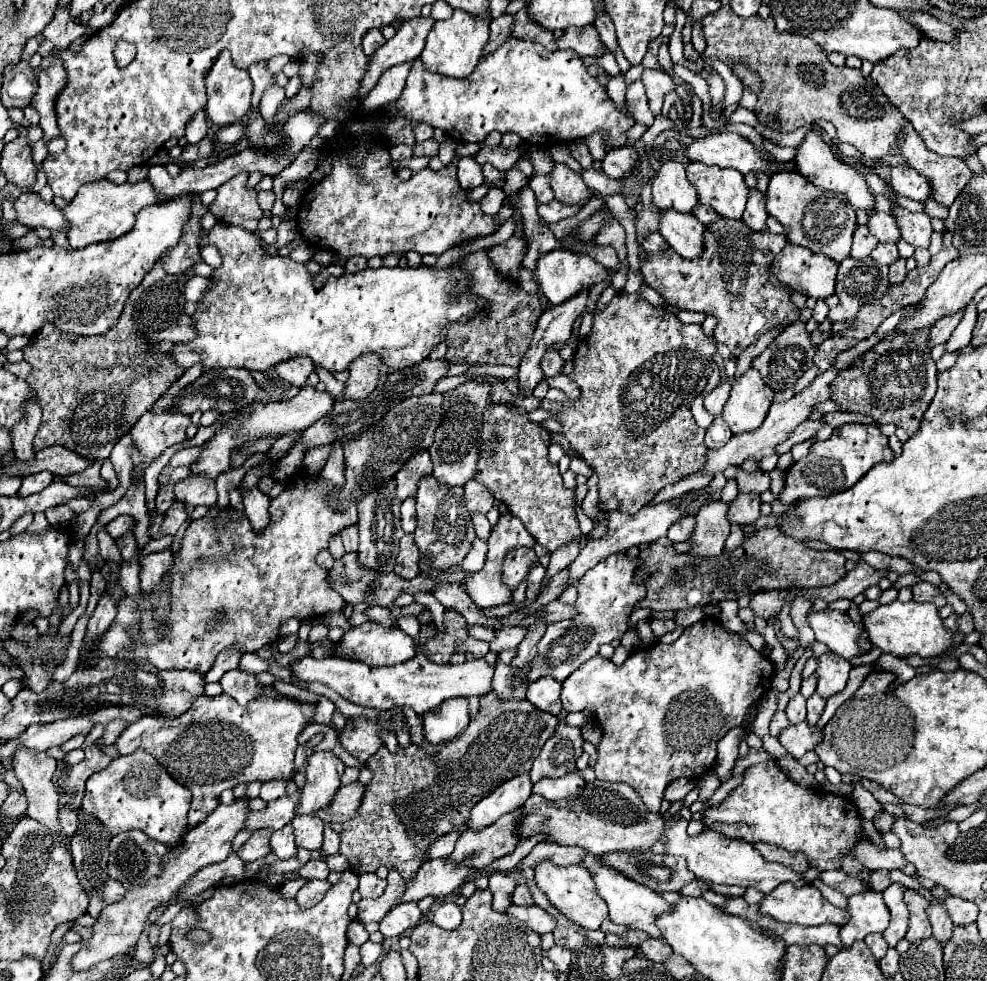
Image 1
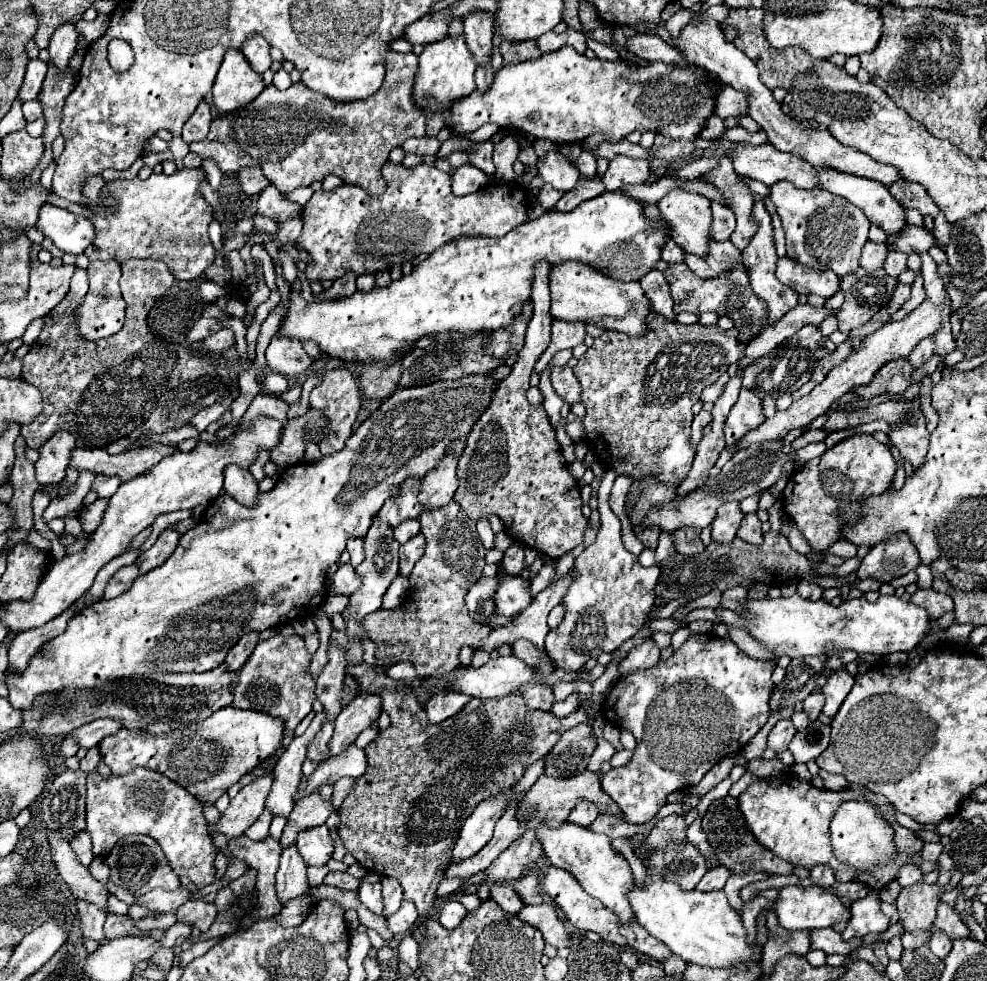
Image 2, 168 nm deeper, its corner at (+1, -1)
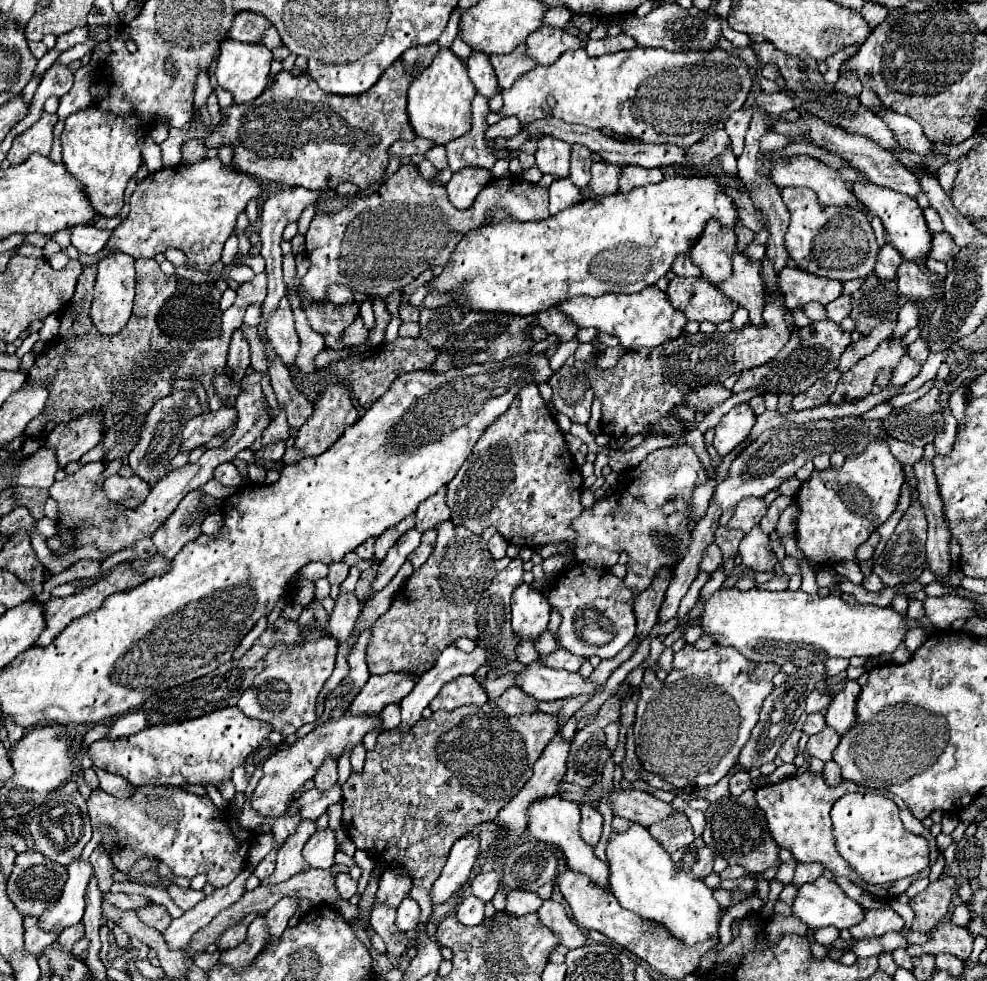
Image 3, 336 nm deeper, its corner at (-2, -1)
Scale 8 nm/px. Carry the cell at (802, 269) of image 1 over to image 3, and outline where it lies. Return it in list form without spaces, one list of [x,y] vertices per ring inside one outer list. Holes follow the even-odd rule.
[[[788,266],[778,272],[778,284],[780,284],[780,288],[782,288],[784,296],[786,296],[786,306],[790,310],[794,310],[798,306],[804,306],[806,302],[812,302],[812,300],[816,300],[816,302],[826,306],[828,302],[836,300],[842,294],[842,284],[838,280],[814,276],[814,274],[808,274],[804,270],[800,270],[800,268],[788,268]]]

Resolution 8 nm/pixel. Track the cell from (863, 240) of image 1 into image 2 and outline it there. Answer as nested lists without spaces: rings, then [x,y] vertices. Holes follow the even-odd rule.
[[[867,242],[863,246],[863,254],[861,254],[861,268],[865,270],[879,270],[887,258],[887,246],[885,244],[877,244],[877,242]]]

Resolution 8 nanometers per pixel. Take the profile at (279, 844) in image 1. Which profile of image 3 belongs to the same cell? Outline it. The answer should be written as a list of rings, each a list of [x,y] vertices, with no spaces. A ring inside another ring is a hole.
[[[284,896],[272,910],[268,910],[268,916],[266,916],[266,926],[270,930],[270,938],[268,942],[276,940],[284,928],[288,926],[288,920],[292,916],[302,916],[302,908],[300,908],[300,900],[298,898],[290,898],[290,896]]]

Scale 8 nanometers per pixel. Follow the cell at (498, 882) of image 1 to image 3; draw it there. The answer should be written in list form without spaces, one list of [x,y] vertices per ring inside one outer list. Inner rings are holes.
[[[510,890],[506,894],[506,912],[514,916],[524,916],[530,912],[538,912],[542,906],[542,900],[526,890]]]

